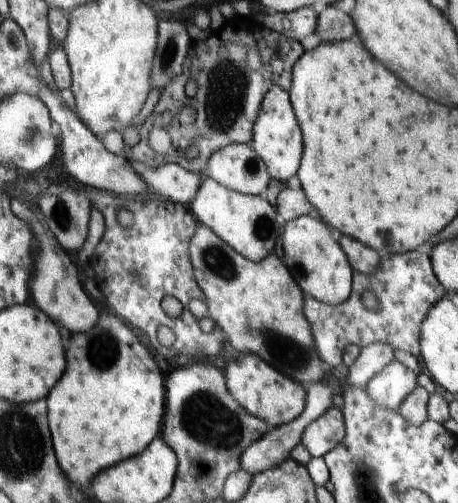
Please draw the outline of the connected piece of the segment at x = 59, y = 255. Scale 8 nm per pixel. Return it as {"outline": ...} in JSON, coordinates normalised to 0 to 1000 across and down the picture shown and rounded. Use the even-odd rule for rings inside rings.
{"outline":[[[72,441],[74,467],[87,479],[87,507],[83,507],[83,535],[74,543],[74,567],[66,571],[70,604],[92,614],[127,650],[135,650],[151,666],[192,662],[205,654],[214,634],[214,614],[179,579],[179,567],[166,547],[166,531],[153,507],[127,487],[127,479],[109,463],[107,451],[87,441]]]}

